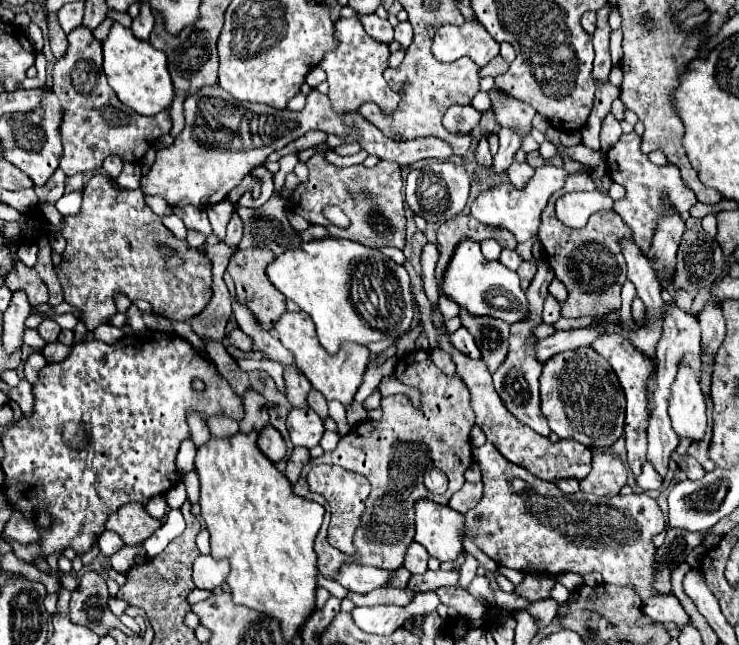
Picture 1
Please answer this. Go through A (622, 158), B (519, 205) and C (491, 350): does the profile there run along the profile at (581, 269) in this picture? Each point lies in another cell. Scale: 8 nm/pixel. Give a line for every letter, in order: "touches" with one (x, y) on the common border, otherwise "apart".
A: touches (623, 221)
B: touches (544, 208)
C: apart

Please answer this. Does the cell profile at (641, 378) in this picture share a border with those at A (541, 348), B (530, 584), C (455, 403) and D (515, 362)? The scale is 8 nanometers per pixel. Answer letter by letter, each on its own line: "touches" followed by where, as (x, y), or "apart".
A: touches (596, 338)
B: apart
C: apart
D: apart

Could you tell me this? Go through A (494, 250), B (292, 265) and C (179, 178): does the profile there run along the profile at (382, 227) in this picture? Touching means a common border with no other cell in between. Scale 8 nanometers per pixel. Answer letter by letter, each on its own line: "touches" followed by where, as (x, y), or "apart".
A: apart
B: touches (356, 241)
C: touches (392, 163)

